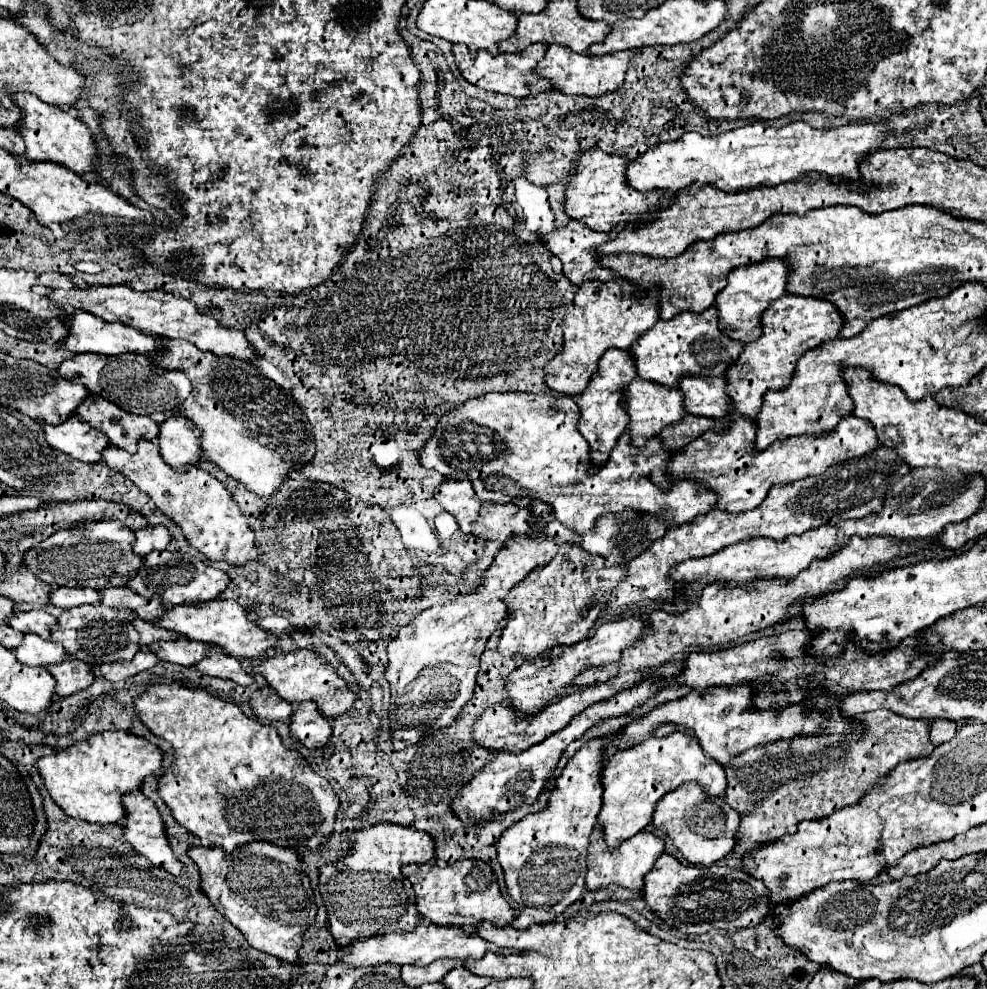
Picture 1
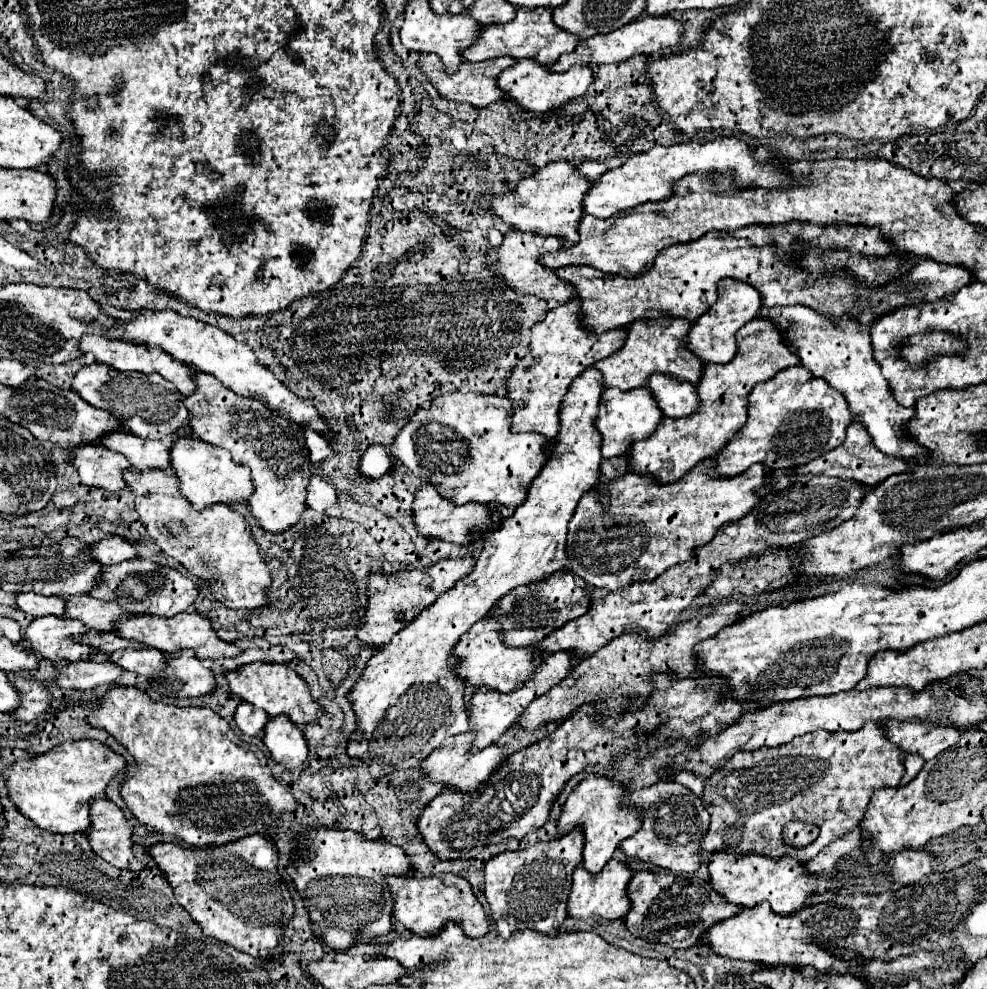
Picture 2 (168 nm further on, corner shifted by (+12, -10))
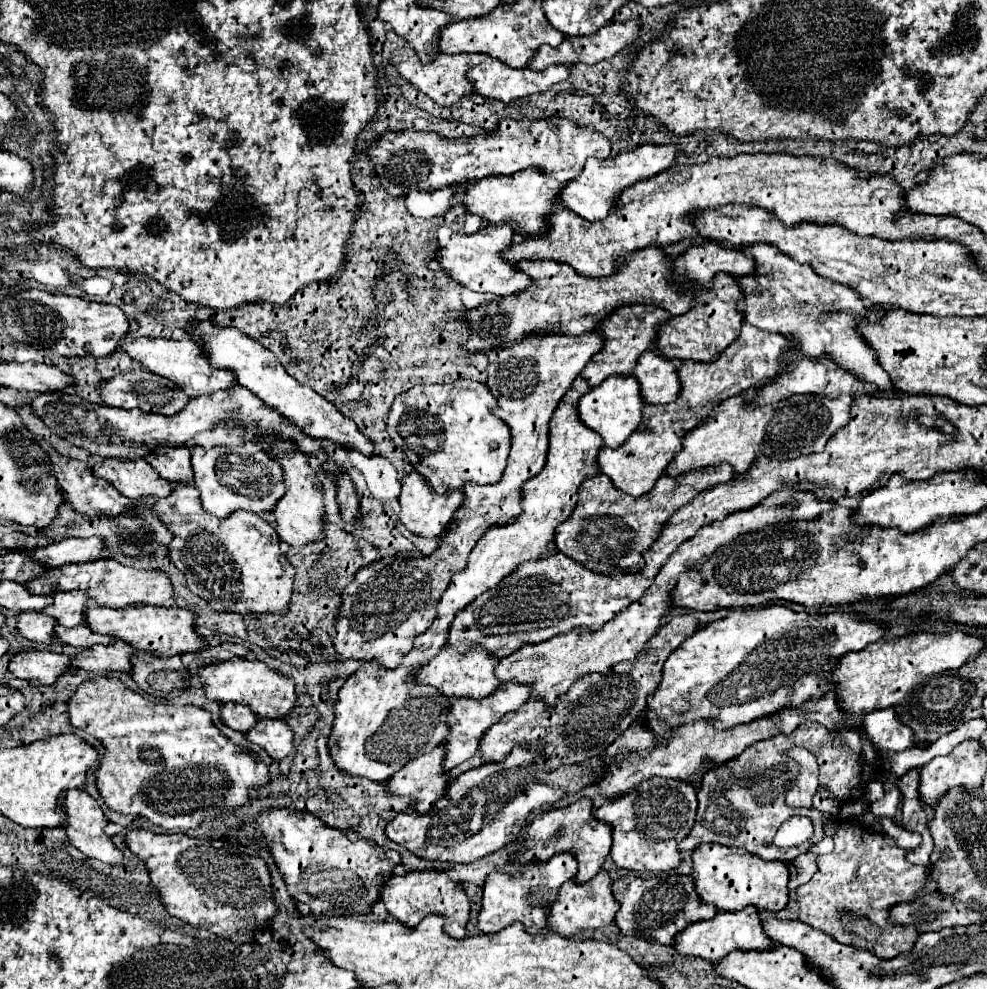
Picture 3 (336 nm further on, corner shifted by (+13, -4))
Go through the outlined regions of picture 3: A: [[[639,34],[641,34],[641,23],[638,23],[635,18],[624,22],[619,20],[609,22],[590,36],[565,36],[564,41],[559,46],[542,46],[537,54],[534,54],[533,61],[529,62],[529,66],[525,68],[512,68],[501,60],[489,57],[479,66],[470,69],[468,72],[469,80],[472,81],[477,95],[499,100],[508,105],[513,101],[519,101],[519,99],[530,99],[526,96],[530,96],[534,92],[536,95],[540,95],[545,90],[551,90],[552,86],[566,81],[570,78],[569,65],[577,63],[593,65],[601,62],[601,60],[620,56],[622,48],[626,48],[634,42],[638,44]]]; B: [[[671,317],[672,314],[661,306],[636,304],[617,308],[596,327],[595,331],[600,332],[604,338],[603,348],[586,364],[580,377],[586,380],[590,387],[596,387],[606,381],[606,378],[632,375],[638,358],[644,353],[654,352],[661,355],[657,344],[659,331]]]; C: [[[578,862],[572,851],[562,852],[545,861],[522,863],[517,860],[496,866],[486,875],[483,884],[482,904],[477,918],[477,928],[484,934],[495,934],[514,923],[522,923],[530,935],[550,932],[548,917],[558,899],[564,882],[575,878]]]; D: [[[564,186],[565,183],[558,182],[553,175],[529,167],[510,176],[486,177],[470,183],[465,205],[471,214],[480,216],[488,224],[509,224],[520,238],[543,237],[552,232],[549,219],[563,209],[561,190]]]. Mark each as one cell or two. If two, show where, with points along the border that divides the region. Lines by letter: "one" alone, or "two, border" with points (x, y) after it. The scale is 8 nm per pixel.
A: two, border (568, 66), (552, 64), (540, 70), (527, 67)
B: one
C: one
D: one

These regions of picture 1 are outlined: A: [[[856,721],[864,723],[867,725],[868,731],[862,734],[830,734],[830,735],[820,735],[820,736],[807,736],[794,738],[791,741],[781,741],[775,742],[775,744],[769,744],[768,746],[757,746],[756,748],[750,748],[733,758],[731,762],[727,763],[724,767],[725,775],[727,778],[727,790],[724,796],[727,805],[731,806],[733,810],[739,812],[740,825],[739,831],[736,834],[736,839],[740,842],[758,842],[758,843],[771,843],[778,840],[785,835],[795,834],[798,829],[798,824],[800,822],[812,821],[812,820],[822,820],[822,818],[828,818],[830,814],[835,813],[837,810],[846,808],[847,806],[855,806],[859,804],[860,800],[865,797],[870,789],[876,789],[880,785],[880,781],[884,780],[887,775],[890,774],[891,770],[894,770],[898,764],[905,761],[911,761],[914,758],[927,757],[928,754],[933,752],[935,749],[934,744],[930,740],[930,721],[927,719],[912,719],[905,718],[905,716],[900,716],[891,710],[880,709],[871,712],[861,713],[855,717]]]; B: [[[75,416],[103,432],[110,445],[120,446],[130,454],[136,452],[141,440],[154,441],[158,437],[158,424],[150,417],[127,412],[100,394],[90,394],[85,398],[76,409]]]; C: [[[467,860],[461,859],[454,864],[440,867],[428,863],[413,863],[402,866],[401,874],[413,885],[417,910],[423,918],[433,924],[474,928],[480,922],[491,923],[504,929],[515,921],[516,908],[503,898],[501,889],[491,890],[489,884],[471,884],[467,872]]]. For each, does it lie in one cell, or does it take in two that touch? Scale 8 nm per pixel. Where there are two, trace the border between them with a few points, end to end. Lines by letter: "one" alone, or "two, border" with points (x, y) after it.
A: one
B: one
C: one

